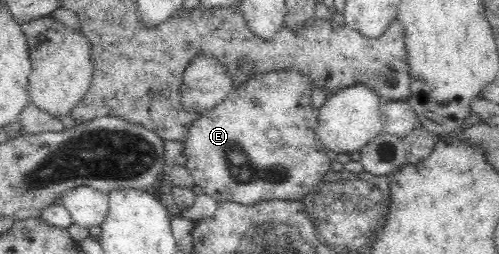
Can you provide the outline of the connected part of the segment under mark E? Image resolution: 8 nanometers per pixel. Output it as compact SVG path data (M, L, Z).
M274 70L246 80L222 102L200 113L182 150L195 185L216 201L243 205L270 199L302 201L332 164L329 150L315 133L318 109L311 105L311 92L305 74Z

